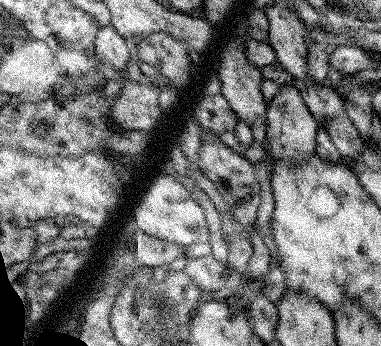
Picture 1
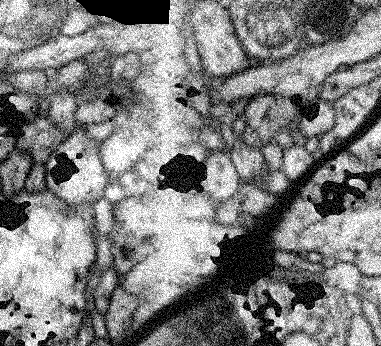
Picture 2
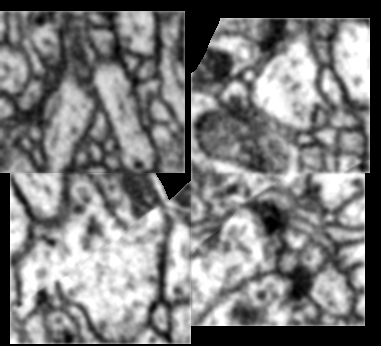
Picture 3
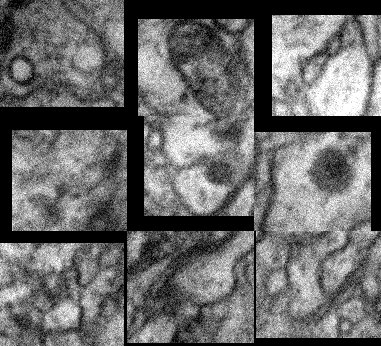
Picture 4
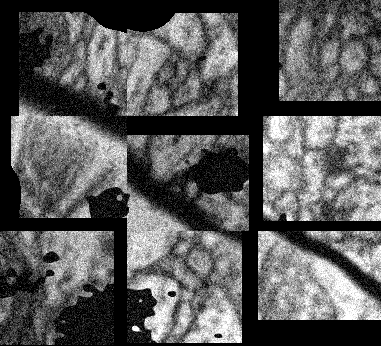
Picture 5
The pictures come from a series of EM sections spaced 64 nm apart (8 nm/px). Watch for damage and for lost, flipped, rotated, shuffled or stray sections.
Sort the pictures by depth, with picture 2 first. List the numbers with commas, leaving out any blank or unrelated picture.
2, 1, 3, 5, 4

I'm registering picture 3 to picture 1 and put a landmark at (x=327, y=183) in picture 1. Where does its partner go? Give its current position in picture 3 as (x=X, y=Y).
(x=138, y=288)

